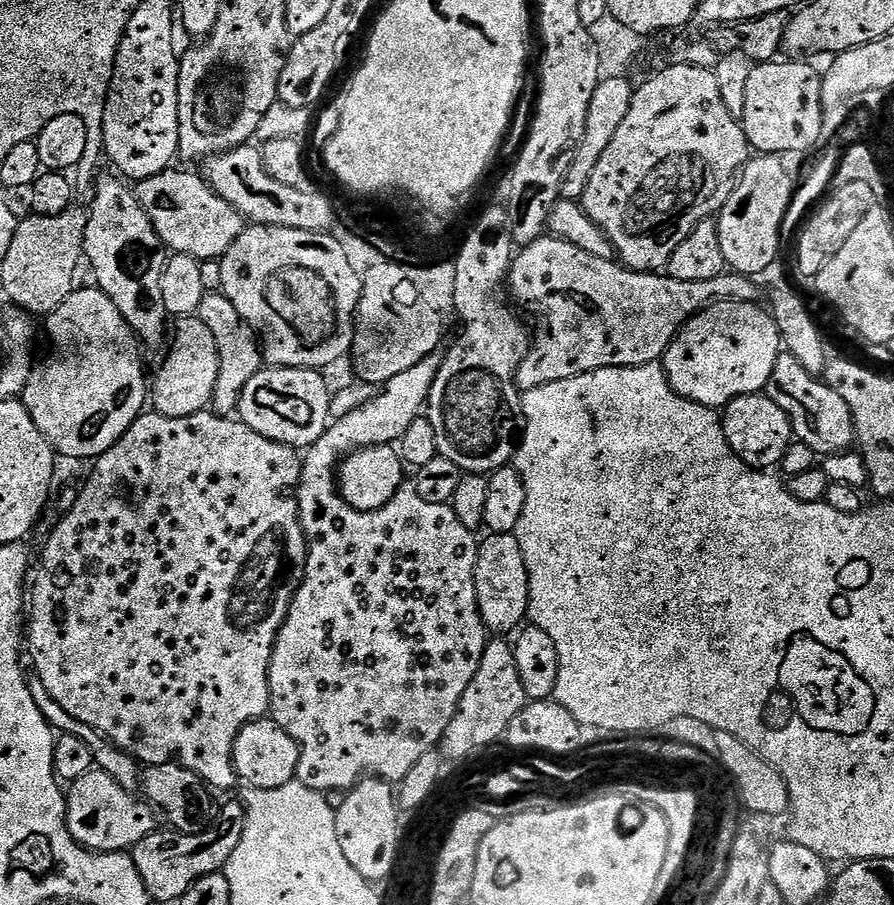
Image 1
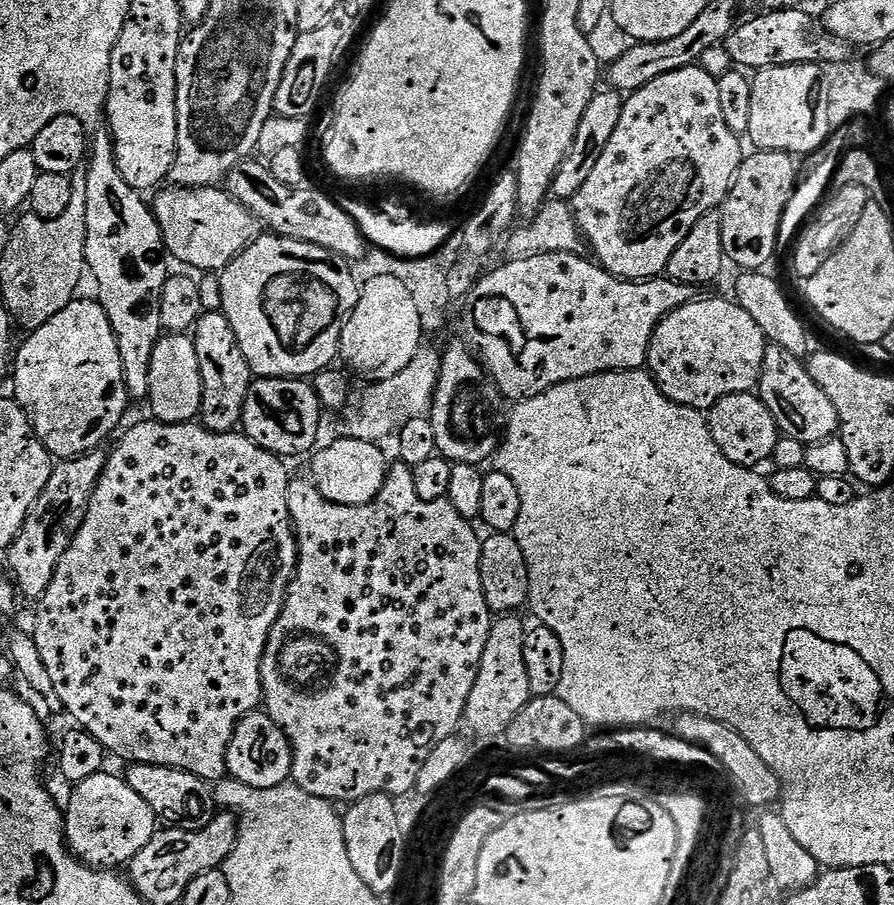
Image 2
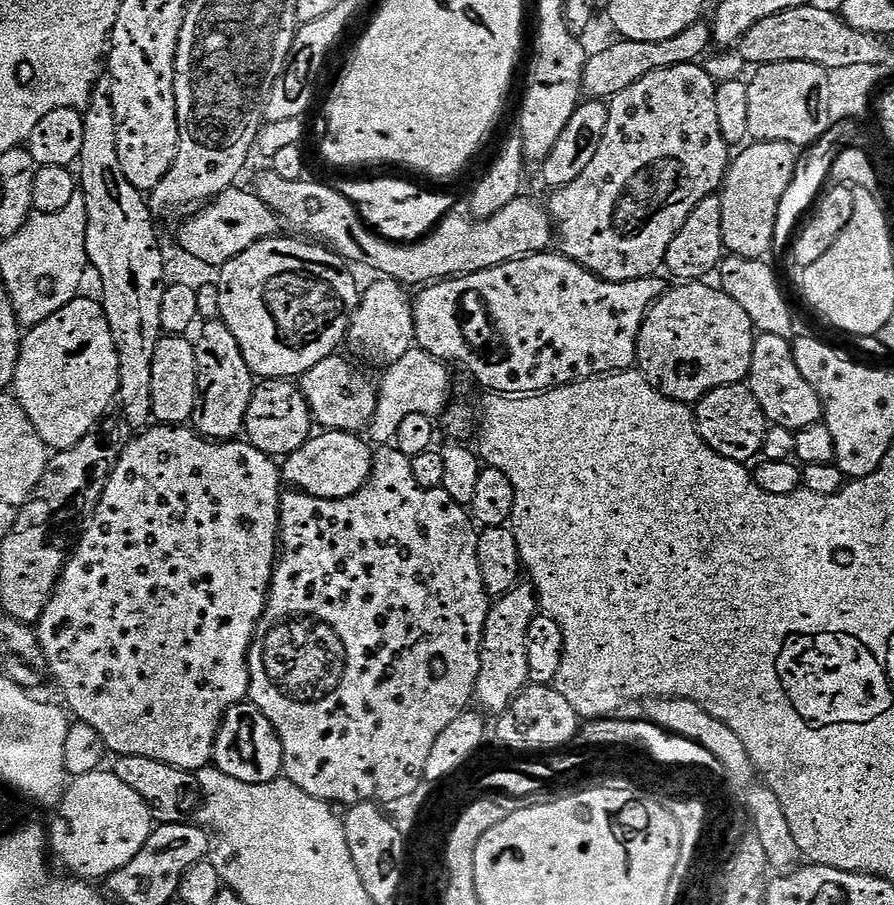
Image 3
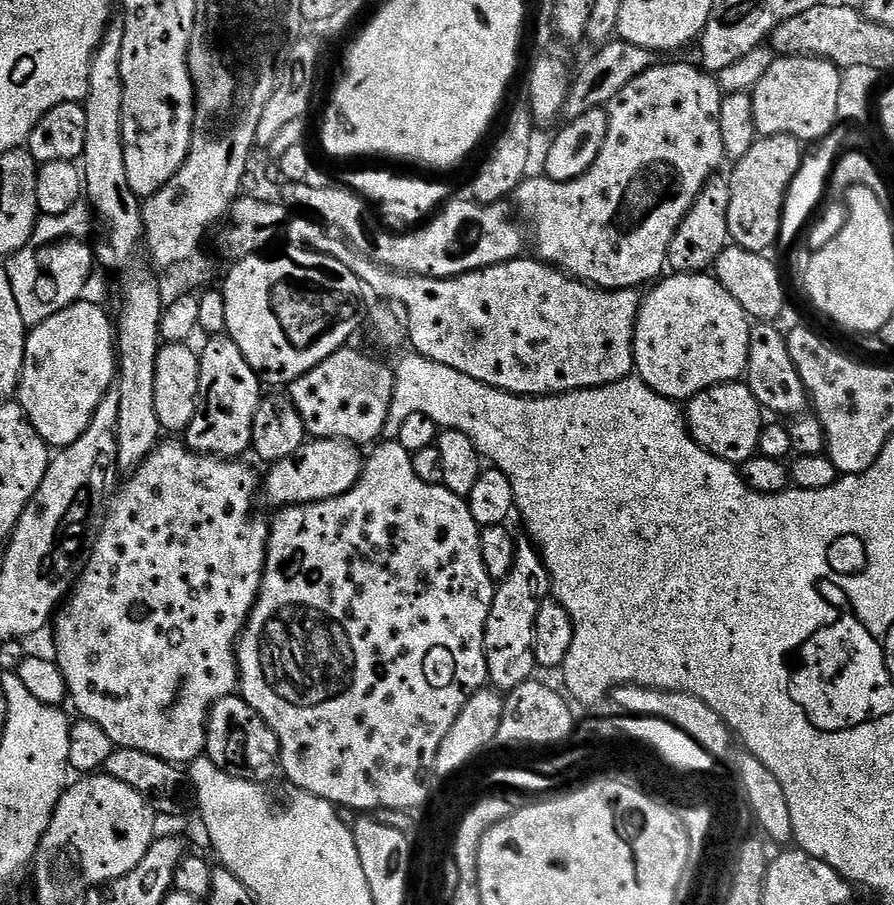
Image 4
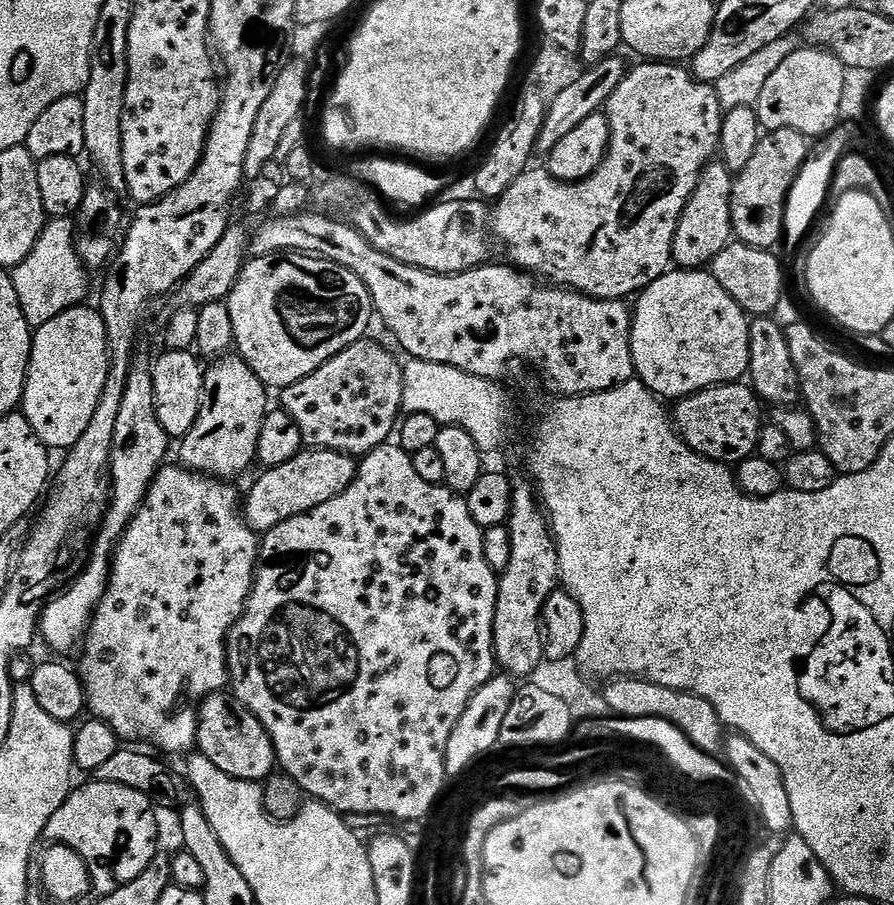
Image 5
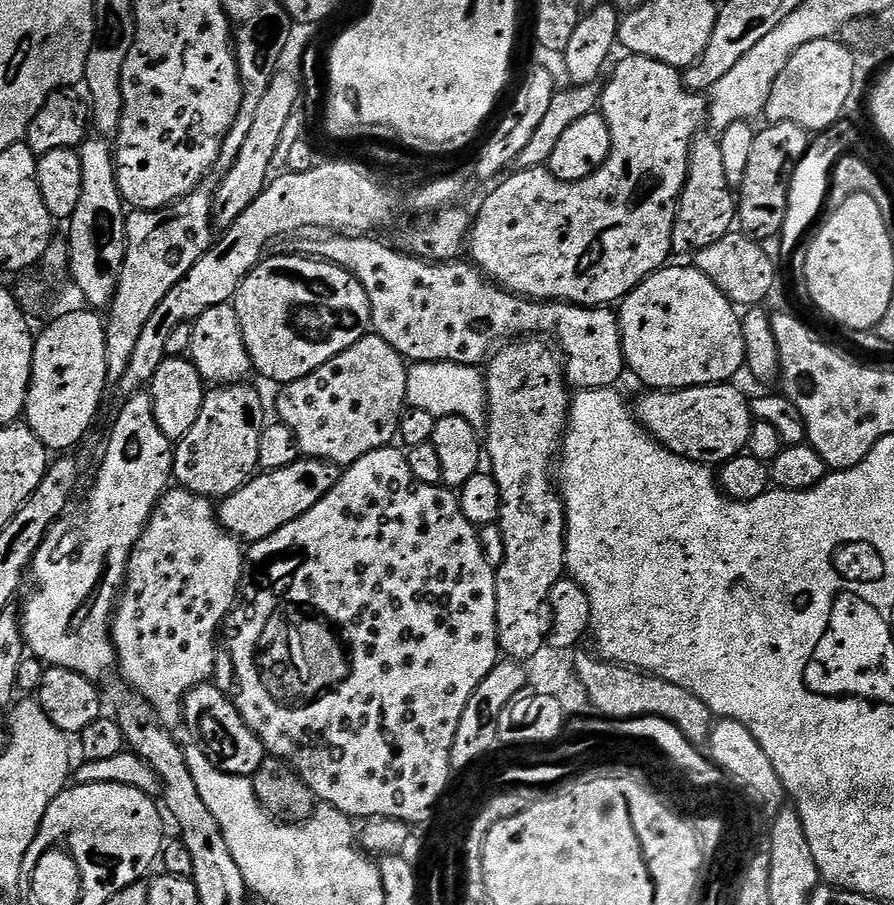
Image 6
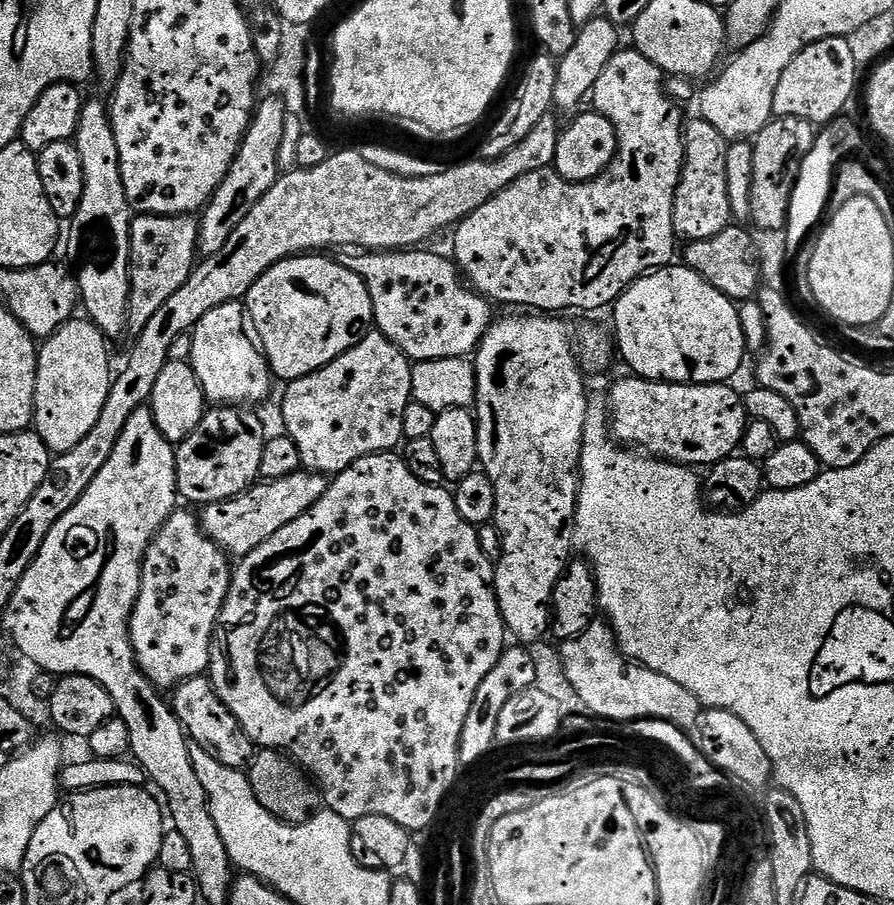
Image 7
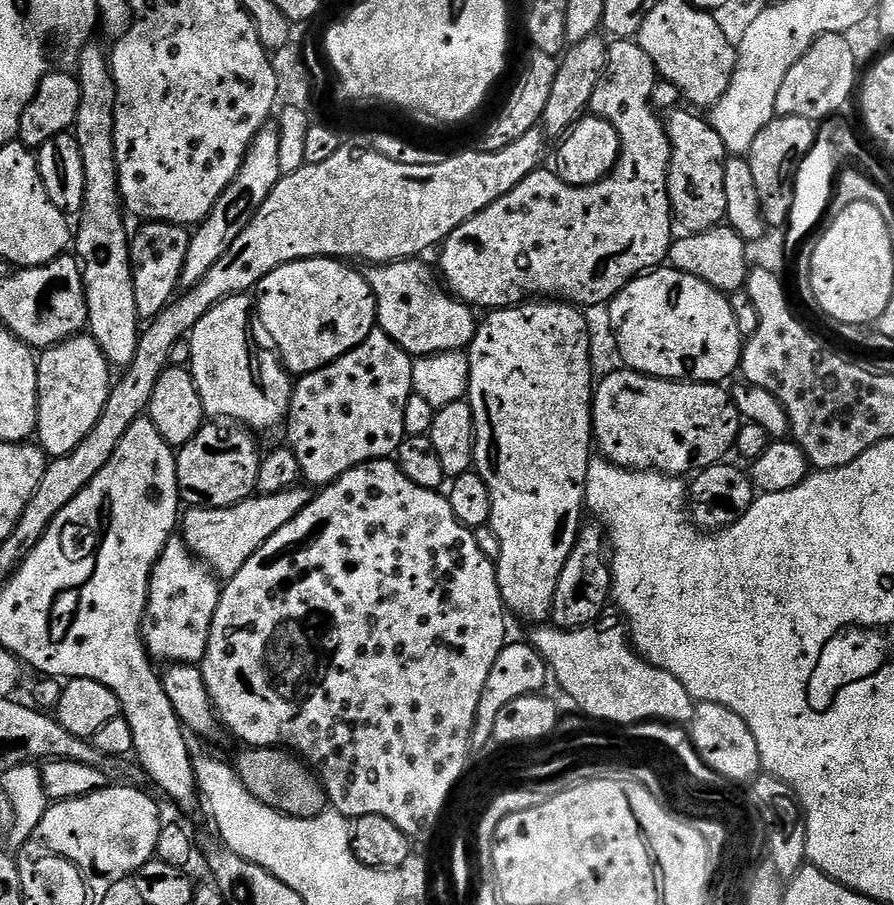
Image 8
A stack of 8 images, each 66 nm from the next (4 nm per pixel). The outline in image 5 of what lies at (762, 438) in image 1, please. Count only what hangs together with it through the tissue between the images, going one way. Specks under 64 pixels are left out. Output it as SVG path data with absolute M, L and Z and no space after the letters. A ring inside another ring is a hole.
M747 383L718 384L695 392L693 396L685 396L675 408L676 430L698 454L717 460L719 464L735 466L756 452L762 427L762 401Z

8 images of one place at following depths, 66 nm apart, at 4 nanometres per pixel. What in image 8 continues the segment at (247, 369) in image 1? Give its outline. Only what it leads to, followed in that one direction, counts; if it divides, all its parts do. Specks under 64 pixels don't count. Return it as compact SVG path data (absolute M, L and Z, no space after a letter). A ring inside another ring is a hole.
M220 422L205 423L196 437L176 452L176 477L181 501L193 508L229 508L253 495L256 492L262 452L256 449L256 440L252 436L255 435L243 426L225 426Z

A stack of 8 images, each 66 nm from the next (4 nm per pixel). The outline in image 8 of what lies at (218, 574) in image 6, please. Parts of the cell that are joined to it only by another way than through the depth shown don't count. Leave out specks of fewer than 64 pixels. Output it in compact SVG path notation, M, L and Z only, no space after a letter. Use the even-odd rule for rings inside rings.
M179 535L166 542L152 571L148 605L140 632L153 661L164 660L165 665L199 665L206 654L214 610L218 610L222 584L207 564L196 559Z

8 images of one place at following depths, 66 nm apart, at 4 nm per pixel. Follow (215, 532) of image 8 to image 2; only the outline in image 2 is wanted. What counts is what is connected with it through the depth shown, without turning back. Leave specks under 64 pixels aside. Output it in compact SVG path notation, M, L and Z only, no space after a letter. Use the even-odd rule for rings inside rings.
M349 434L341 440L332 440L316 457L312 460L312 476L317 488L321 494L330 502L335 504L369 504L382 490L384 480L388 476L390 460L384 457L384 452L379 443L370 440L361 440L355 435Z

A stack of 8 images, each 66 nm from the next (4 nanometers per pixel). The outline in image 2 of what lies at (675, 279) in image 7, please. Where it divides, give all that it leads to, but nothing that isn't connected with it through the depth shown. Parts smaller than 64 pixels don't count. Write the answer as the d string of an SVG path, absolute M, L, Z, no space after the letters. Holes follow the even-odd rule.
M693 298L678 308L673 308L671 312L665 314L659 324L652 331L652 338L648 341L648 359L646 361L647 371L652 373L656 379L657 386L662 390L662 394L666 394L666 398L670 398L679 404L689 404L692 408L700 408L701 406L711 406L716 400L726 394L734 394L735 392L750 392L757 387L760 379L760 367L762 366L762 358L764 357L764 349L766 347L766 337L764 331L758 326L758 322L754 322L754 318L750 318L750 314L746 314L746 310L735 299L728 300L699 300Z

